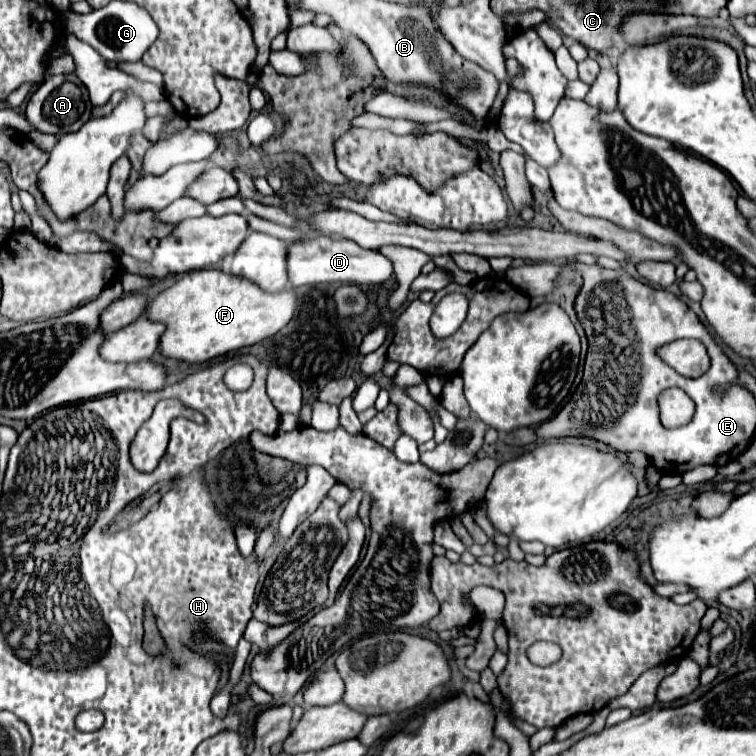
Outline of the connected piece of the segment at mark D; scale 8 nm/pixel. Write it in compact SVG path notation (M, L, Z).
M316 237L300 243L296 241L290 245L288 275L294 287L312 285L312 283L352 283L360 287L374 287L394 279L394 265L380 251L364 249L350 239Z

